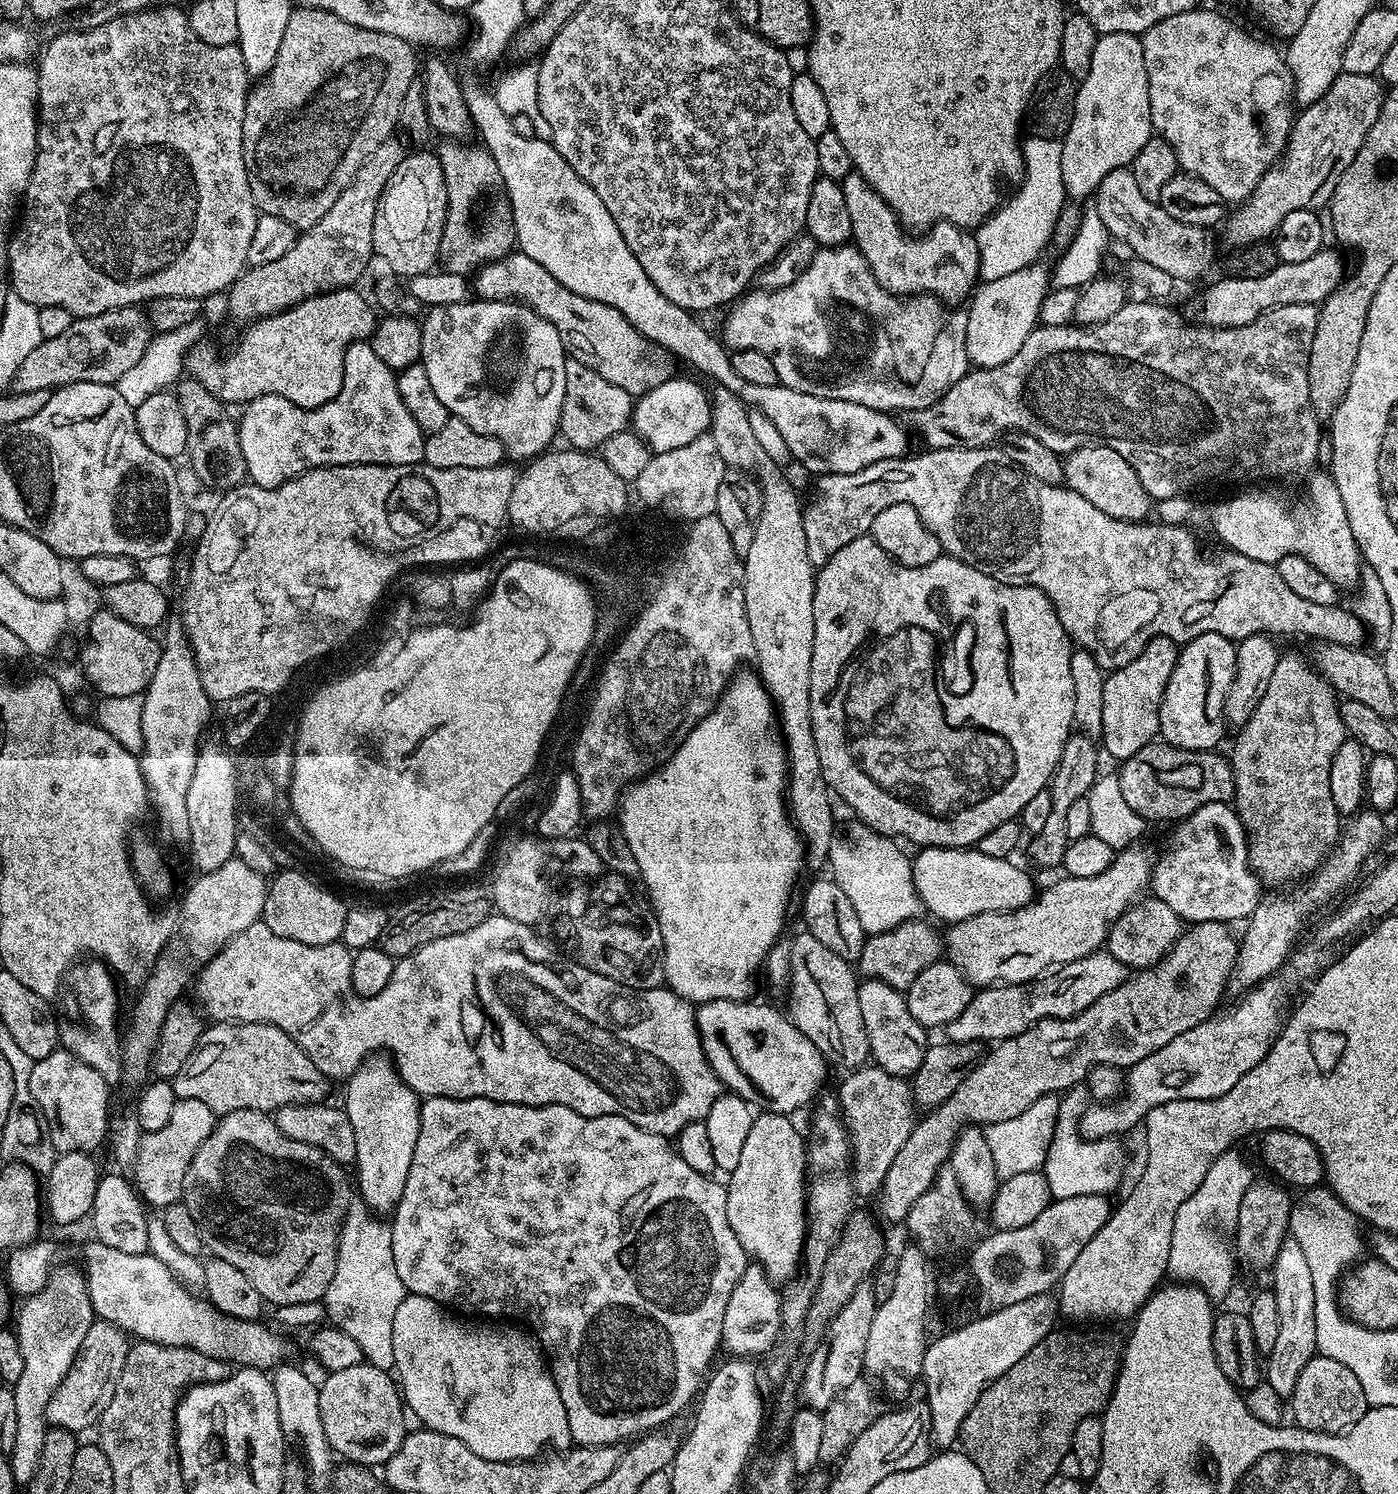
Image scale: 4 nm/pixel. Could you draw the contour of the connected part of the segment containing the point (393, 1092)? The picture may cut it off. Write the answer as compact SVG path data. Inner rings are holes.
M376 1054L364 1060L353 1076L346 1081L348 1089L344 1092L342 1107L350 1118L350 1126L354 1126L354 1142L356 1143L356 1158L354 1182L358 1187L358 1196L363 1207L373 1214L391 1214L395 1212L402 1198L402 1190L406 1190L406 1174L410 1174L410 1162L414 1158L414 1146L418 1146L418 1126L420 1125L421 1097L416 1095L410 1086L400 1081L396 1066L384 1054Z

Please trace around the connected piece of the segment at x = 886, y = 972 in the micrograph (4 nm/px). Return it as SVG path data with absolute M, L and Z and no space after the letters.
M924 918L908 920L905 924L894 926L894 930L868 936L858 961L859 975L869 980L881 980L901 990L908 989L926 966L935 964L942 956L941 933L940 936L936 933L935 923L927 922L932 923Z

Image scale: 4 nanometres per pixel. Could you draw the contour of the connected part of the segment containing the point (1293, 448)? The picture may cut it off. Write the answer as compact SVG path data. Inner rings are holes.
M1126 302L1122 306L1122 310L1118 310L1118 314L1114 314L1114 318L1110 318L1101 324L1093 324L1091 326L1069 326L1069 325L1043 325L1038 326L1030 334L1030 338L1026 338L1026 342L1022 342L1022 350L1018 350L1018 354L1014 354L1014 358L1010 358L1010 362L1002 362L1002 366L994 366L993 368L976 368L969 371L958 382L954 382L954 386L950 386L950 390L946 390L946 394L942 394L942 398L938 398L938 402L931 404L929 408L923 408L917 412L911 413L910 420L916 427L916 432L925 440L929 449L934 448L986 448L995 445L1005 434L1014 432L1025 432L1034 438L1038 438L1038 442L1042 442L1046 446L1050 446L1050 450L1067 454L1075 452L1078 447L1076 436L1093 436L1093 441L1106 445L1110 450L1118 450L1122 454L1122 458L1126 458L1134 466L1134 470L1140 475L1140 480L1144 483L1144 487L1150 490L1153 501L1169 500L1175 496L1183 496L1191 493L1191 488L1196 488L1199 484L1204 484L1207 480L1268 480L1271 476L1301 476L1307 477L1309 473L1317 467L1316 459L1320 456L1320 428L1321 421L1316 419L1314 410L1310 404L1310 382L1308 381L1308 363L1310 362L1310 342L1314 342L1314 330L1318 326L1318 308L1314 304L1295 304L1294 306L1278 306L1274 310L1270 310L1266 314L1262 314L1258 318L1254 318L1254 322L1250 322L1241 328L1209 328L1201 326L1199 323L1183 324L1180 316L1169 305L1164 302L1147 302L1148 304L1132 304Z

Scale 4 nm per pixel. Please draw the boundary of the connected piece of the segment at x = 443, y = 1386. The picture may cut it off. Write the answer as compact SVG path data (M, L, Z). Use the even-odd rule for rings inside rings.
M411 1294L405 1295L402 1306L394 1313L394 1372L398 1377L398 1387L407 1411L412 1412L421 1420L423 1427L429 1432L446 1434L450 1438L458 1438L462 1446L470 1446L478 1458L486 1458L490 1462L532 1462L541 1455L543 1448L552 1450L568 1450L573 1447L570 1434L570 1421L566 1419L566 1406L562 1406L562 1394L558 1394L558 1386L552 1377L552 1369L531 1331L517 1326L512 1322L477 1322L472 1318L465 1318L455 1311L449 1310L443 1304L430 1298L422 1298Z

